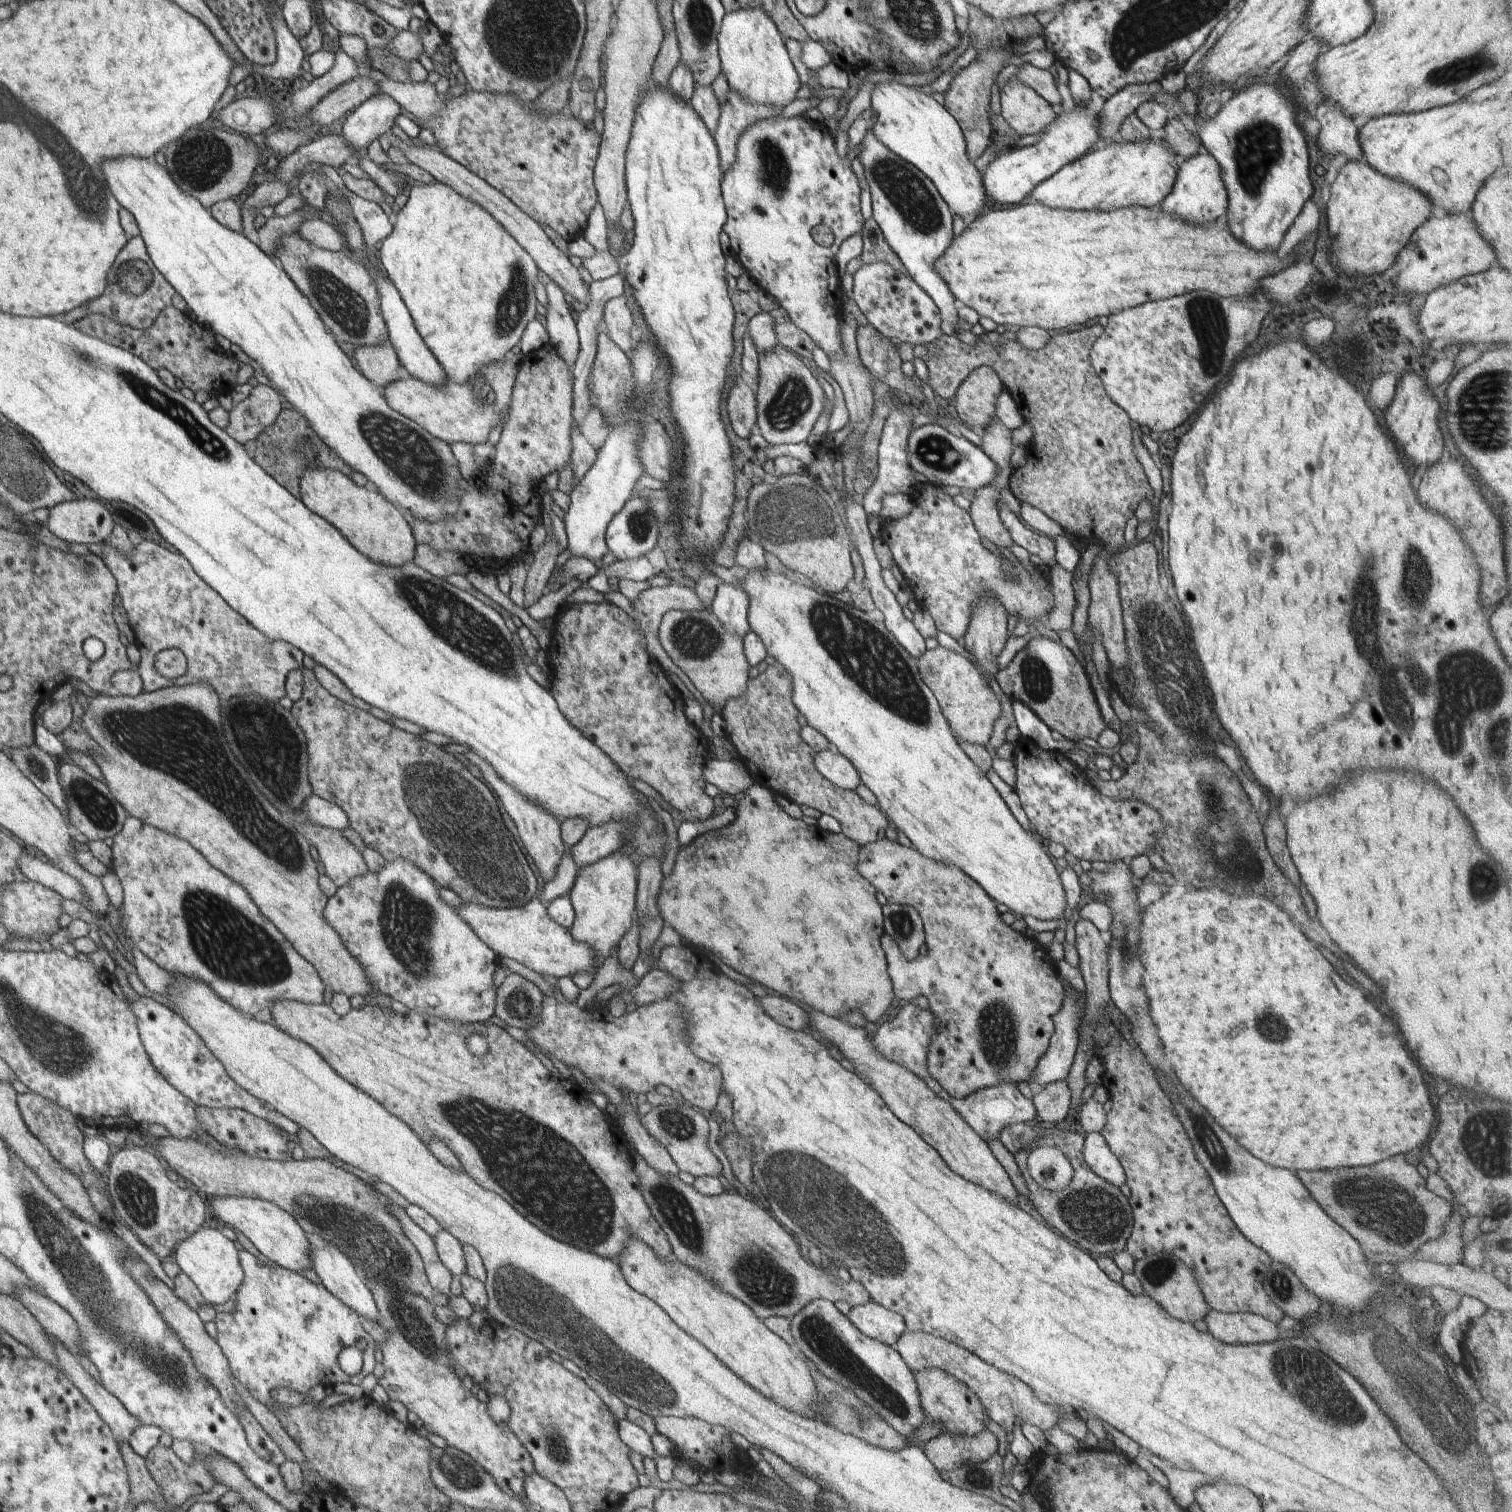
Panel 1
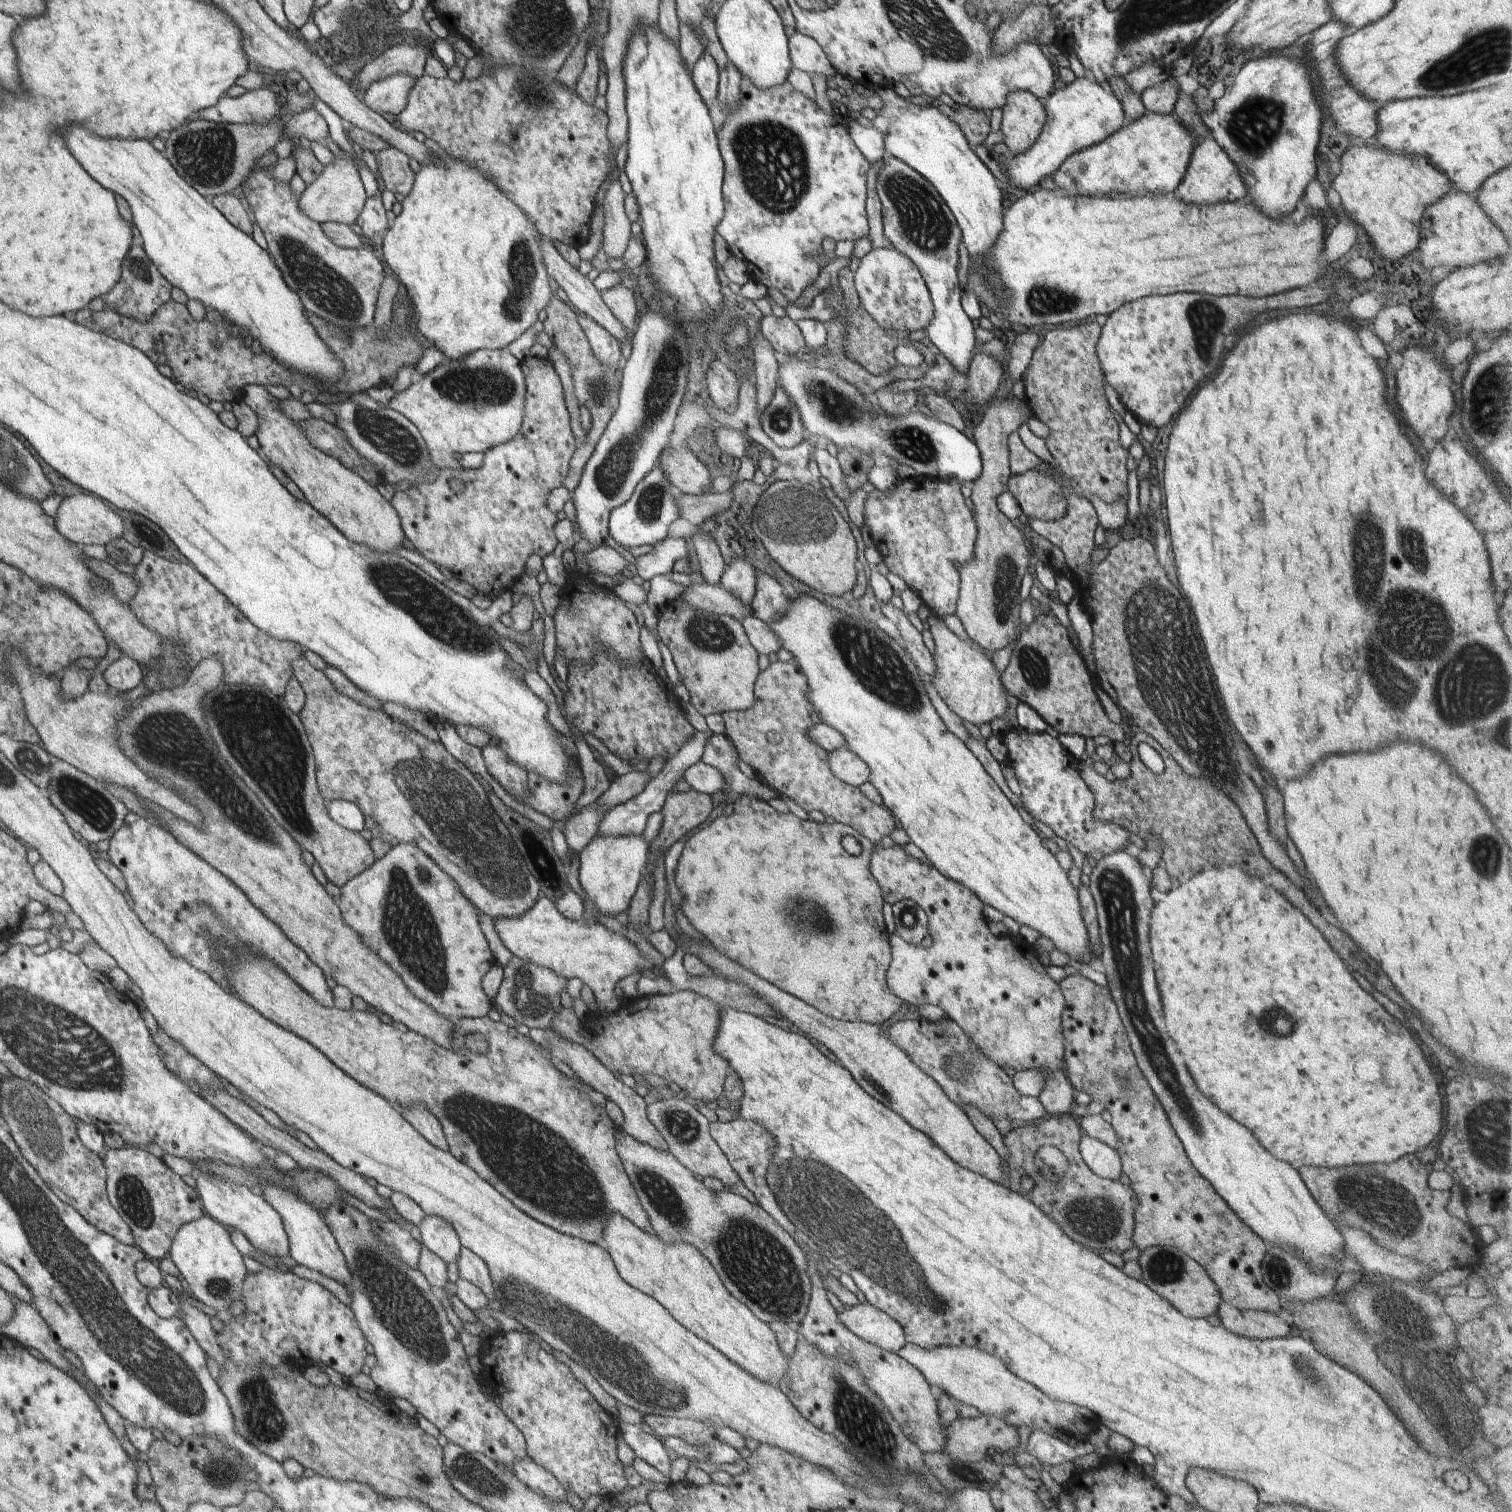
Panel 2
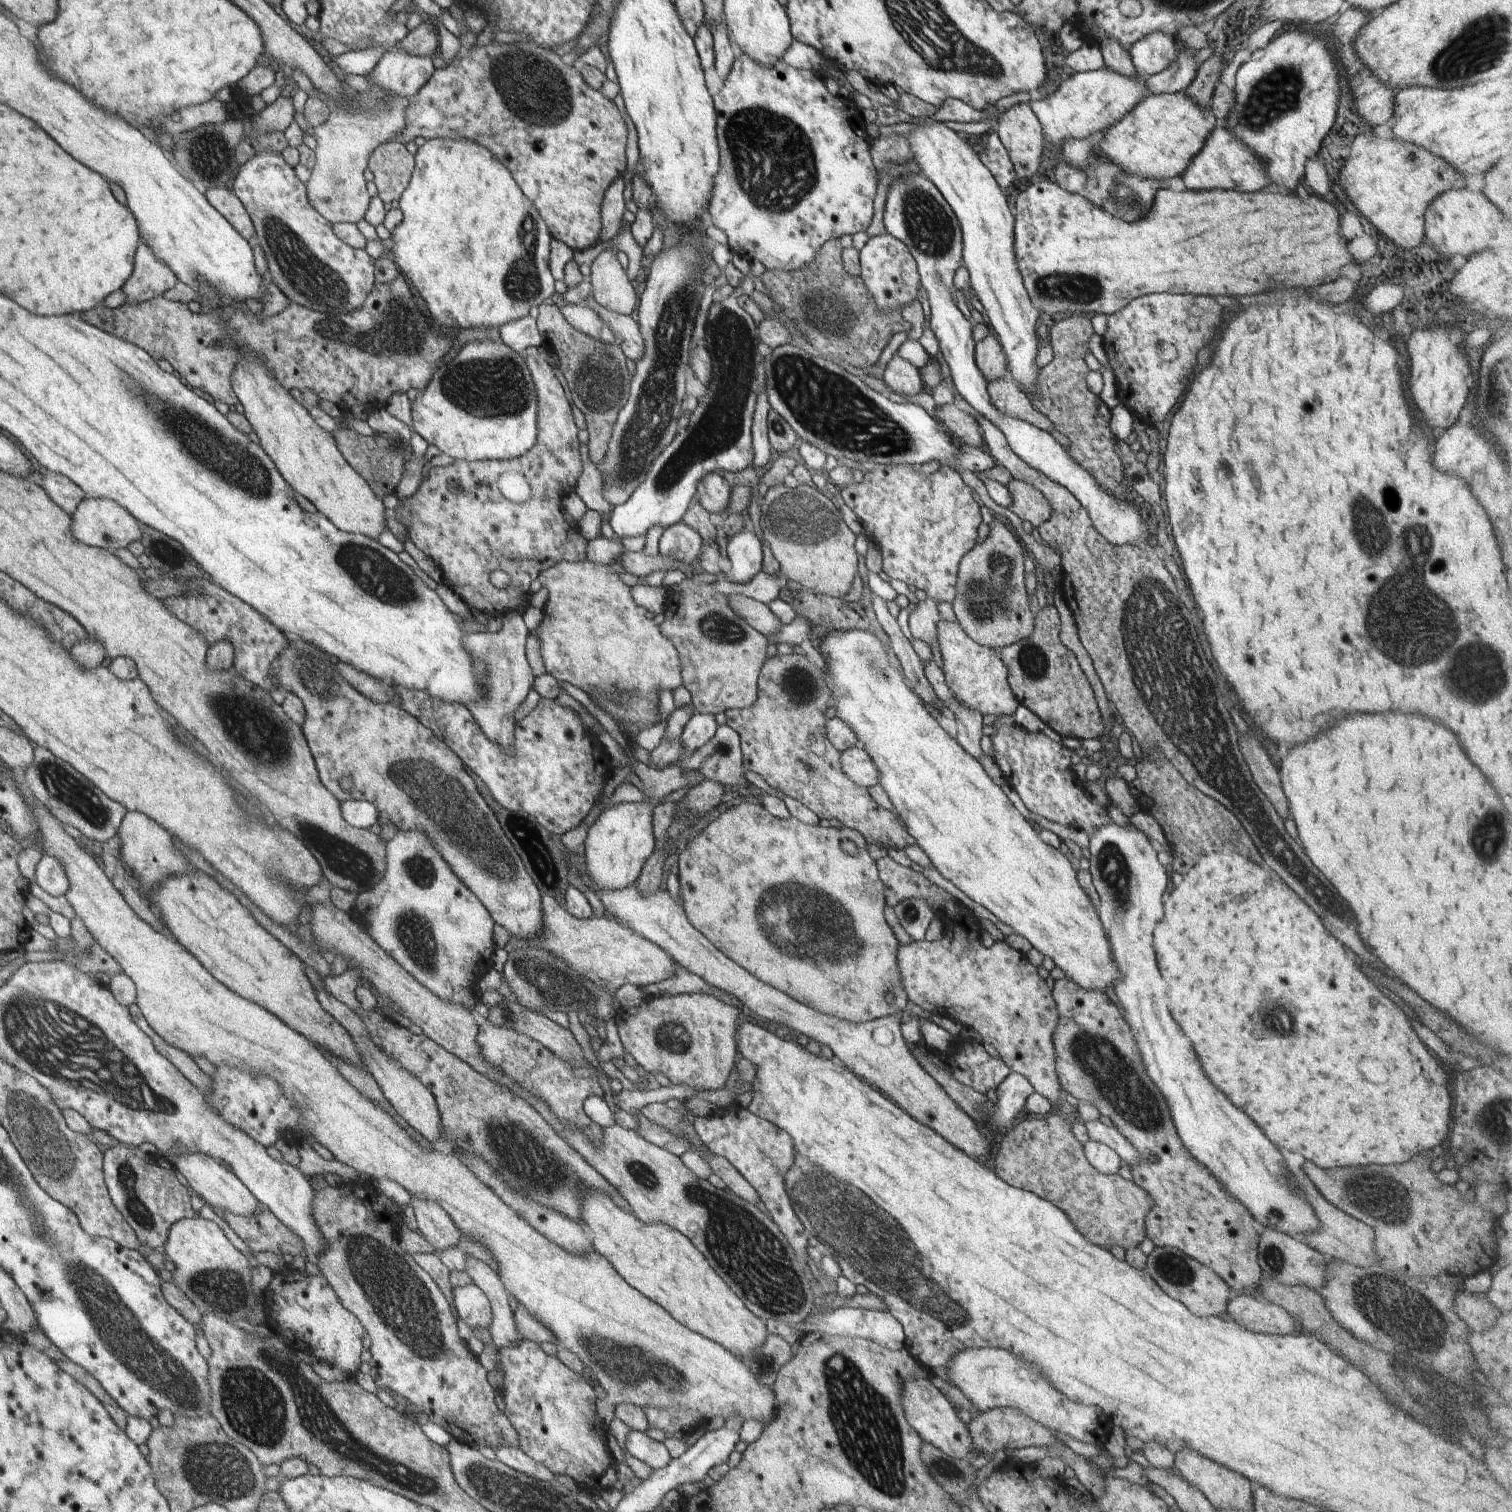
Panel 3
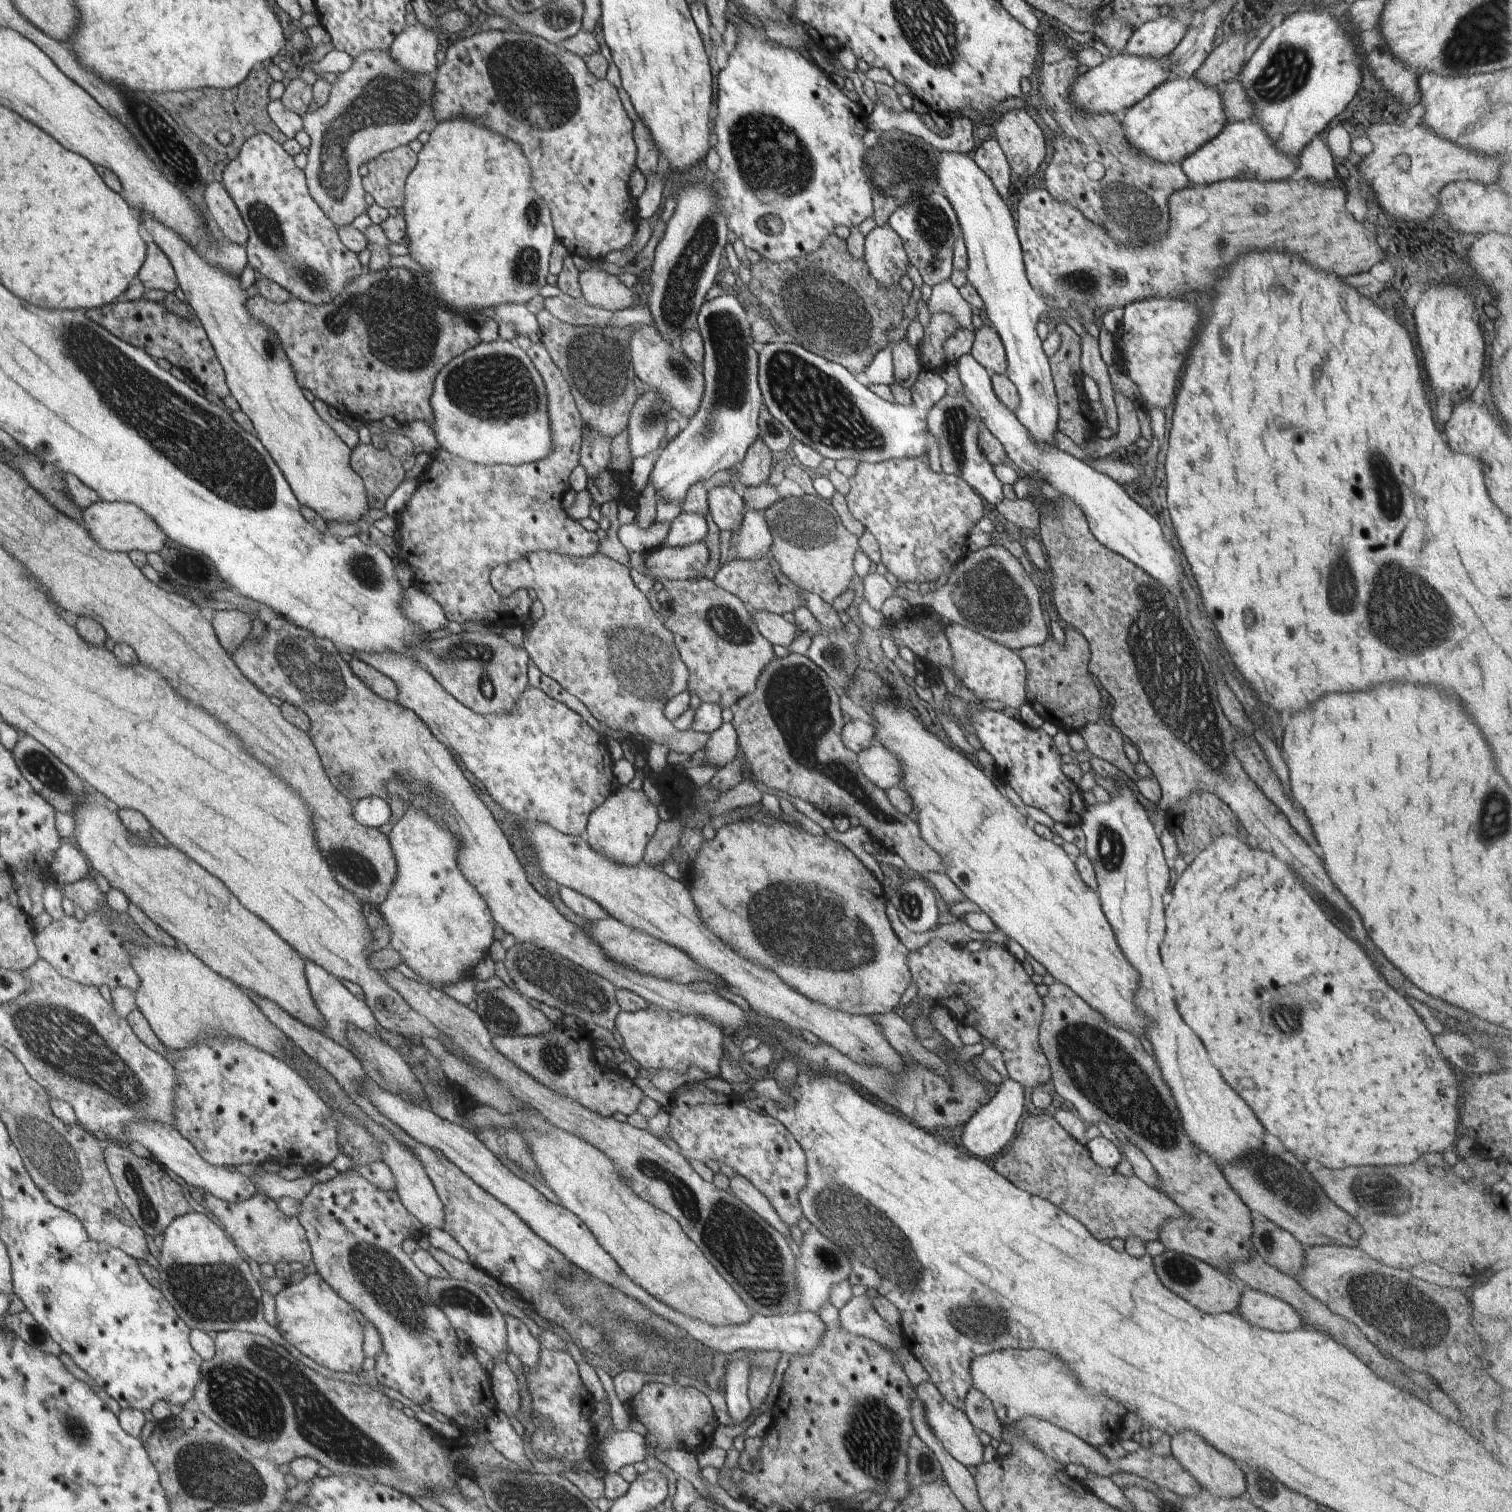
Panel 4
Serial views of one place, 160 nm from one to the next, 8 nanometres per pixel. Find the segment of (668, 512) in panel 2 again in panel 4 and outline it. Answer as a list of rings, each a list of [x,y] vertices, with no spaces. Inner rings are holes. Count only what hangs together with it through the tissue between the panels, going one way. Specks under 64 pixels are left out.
[[[735,291],[705,301],[697,314],[698,331],[703,338],[705,355],[703,358],[703,375],[705,389],[694,416],[689,423],[660,451],[649,475],[647,484],[654,488],[656,500],[664,503],[682,504],[688,489],[696,483],[709,484],[709,479],[718,470],[734,471],[747,455],[748,448],[759,435],[759,414],[763,405],[763,396],[759,387],[759,354],[754,349],[751,324],[746,319],[747,308]]]

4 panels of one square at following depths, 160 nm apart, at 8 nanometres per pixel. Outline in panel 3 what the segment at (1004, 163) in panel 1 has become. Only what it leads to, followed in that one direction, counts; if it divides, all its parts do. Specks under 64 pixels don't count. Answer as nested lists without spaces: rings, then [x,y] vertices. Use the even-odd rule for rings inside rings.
[[[1106,67],[1095,71],[1077,72],[1070,75],[1065,81],[1059,84],[1058,89],[1048,98],[1039,101],[1030,101],[1030,106],[1038,117],[1043,128],[1045,138],[1045,148],[1048,152],[1056,152],[1062,148],[1066,139],[1087,139],[1094,135],[1106,132],[1112,125],[1120,122],[1140,101],[1143,92],[1147,90],[1145,86],[1146,77],[1140,77],[1134,74],[1127,77]]]

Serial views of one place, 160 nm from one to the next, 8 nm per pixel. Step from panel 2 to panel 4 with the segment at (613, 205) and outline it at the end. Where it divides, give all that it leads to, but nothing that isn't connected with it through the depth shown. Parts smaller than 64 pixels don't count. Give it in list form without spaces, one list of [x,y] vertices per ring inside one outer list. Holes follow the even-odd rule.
[[[594,260],[588,270],[579,274],[581,298],[591,305],[612,312],[635,306],[636,297],[616,275],[602,269],[600,260]]]

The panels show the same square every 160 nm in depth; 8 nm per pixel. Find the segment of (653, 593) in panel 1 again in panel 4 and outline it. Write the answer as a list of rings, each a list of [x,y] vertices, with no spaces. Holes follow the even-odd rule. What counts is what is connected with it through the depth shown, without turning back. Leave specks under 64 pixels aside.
[[[750,609],[751,617],[760,631],[773,645],[778,644],[782,648],[788,648],[792,641],[799,636],[797,626],[788,622],[782,615],[772,611]]]

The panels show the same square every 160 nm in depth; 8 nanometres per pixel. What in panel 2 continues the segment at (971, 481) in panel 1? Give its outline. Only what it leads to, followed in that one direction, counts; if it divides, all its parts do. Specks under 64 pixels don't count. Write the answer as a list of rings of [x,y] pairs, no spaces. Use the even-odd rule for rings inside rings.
[[[807,355],[792,356],[792,360],[785,366],[779,366],[780,385],[795,402],[801,414],[803,425],[810,434],[824,436],[833,442],[837,448],[853,446],[861,448],[872,456],[874,450],[884,452],[892,461],[910,466],[916,470],[918,478],[954,480],[956,482],[975,481],[983,471],[981,452],[976,443],[967,437],[965,432],[959,431],[952,425],[943,423],[935,418],[928,417],[924,413],[910,412],[902,417],[892,417],[890,412],[884,411],[880,406],[874,408],[866,398],[852,387],[846,380],[836,376],[823,362],[813,362]]]

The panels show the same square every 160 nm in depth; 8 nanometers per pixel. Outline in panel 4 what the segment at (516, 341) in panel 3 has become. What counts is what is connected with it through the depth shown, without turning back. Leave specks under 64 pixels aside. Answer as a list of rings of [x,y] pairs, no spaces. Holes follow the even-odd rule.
[[[508,303],[496,308],[482,308],[477,312],[496,320],[499,324],[512,323],[518,336],[528,336],[532,332],[539,331],[539,322],[536,316],[527,311],[525,305]]]

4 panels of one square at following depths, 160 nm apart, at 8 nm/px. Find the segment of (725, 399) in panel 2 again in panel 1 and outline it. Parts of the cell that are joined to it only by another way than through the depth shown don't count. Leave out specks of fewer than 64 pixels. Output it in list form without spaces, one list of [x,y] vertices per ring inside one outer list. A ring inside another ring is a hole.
[[[741,376],[734,377],[736,384],[730,390],[727,409],[736,434],[749,439],[757,423],[757,397]]]

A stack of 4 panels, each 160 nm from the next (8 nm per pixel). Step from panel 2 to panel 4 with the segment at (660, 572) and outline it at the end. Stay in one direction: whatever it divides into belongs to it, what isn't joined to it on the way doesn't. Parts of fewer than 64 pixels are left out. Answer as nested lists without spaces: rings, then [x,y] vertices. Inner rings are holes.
[[[682,511],[669,526],[664,544],[685,547],[704,541],[708,532],[706,519],[698,513]]]

